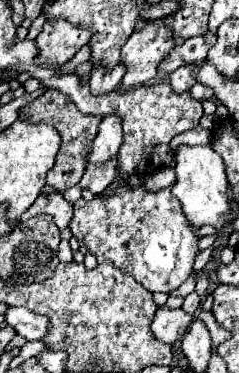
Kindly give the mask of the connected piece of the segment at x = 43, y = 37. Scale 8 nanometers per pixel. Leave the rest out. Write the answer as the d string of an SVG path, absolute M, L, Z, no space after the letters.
M62 18L46 22L36 38L36 46L40 50L38 62L42 62L42 66L62 66L88 44L90 36L92 34L88 30L80 30Z

